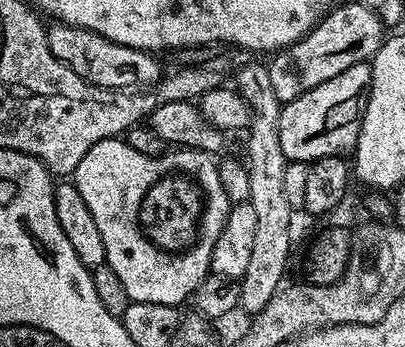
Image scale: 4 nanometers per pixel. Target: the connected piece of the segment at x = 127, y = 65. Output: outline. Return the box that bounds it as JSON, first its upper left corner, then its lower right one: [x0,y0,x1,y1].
[47,22,161,90]

